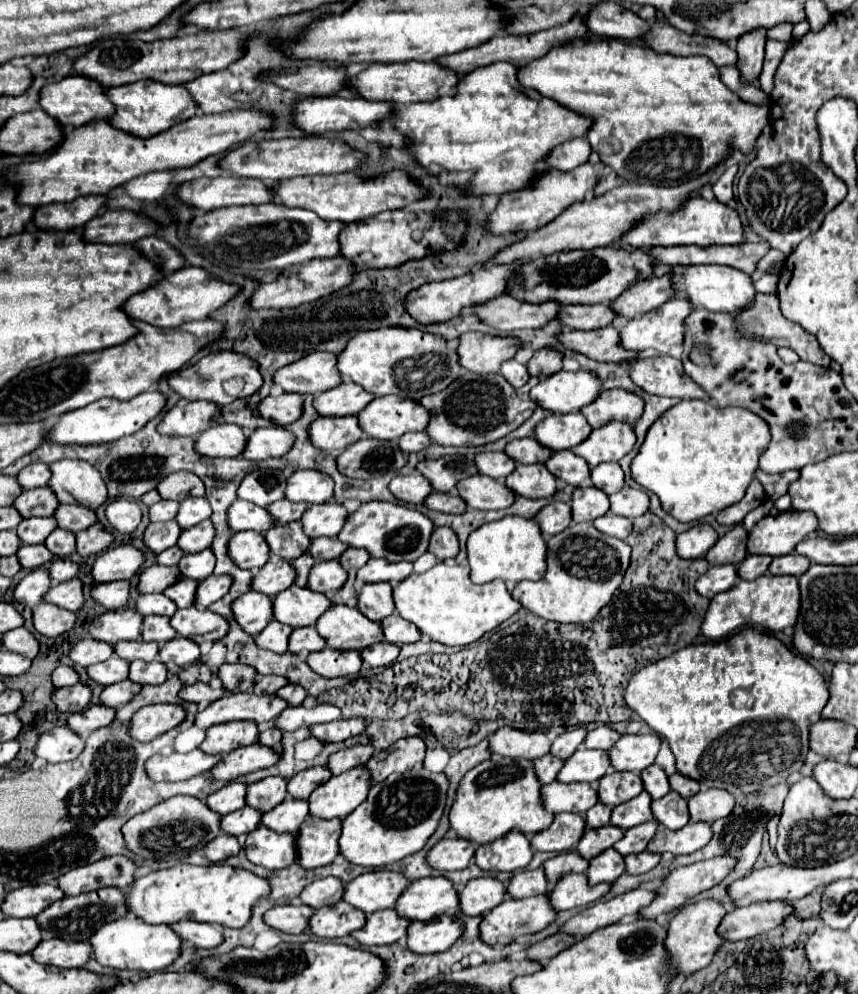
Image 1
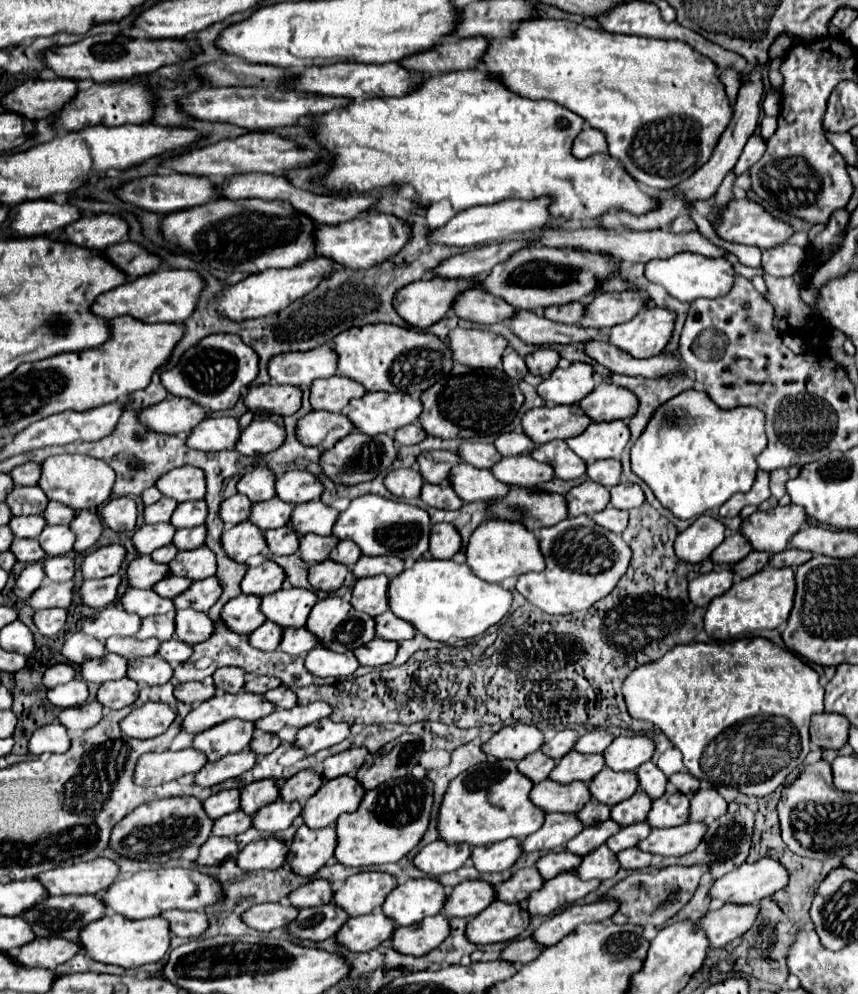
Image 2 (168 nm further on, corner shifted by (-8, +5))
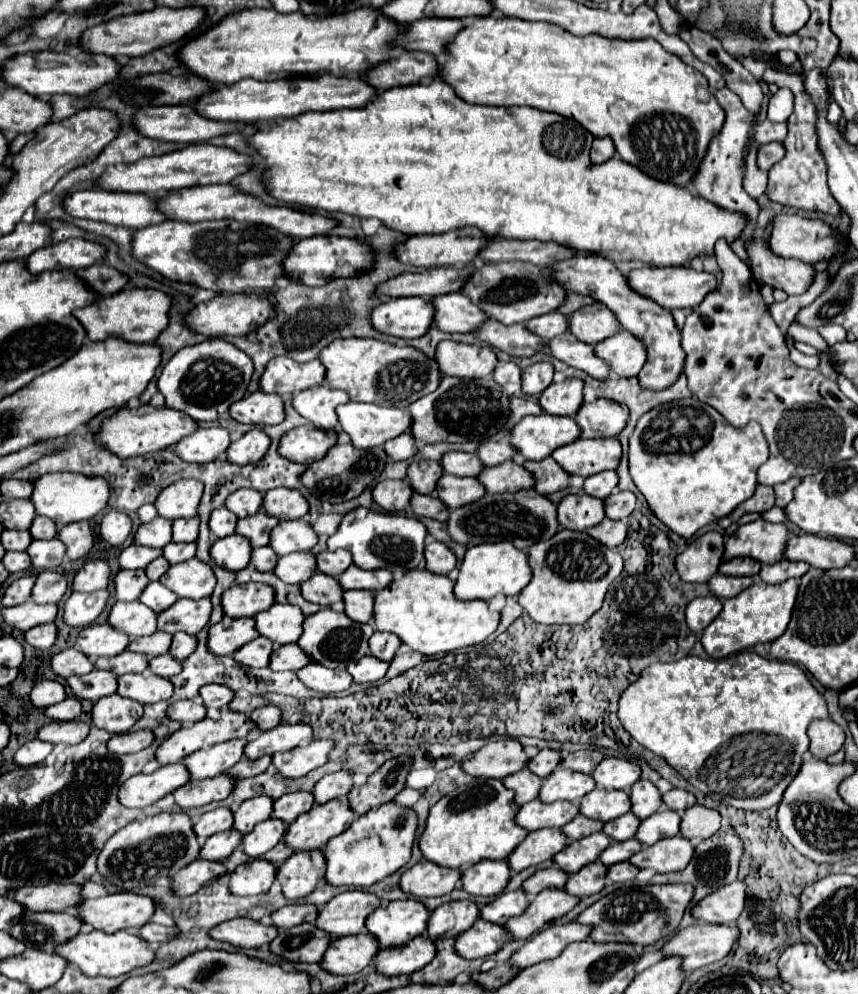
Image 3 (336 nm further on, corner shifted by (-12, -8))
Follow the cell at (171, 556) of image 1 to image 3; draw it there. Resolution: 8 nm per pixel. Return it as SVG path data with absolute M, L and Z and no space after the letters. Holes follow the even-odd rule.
M157 557L157 561L151 561L151 563L147 565L145 573L147 573L147 577L149 577L151 581L159 581L161 575L165 575L169 567L171 567L171 565L169 565L169 561L165 561L165 557Z

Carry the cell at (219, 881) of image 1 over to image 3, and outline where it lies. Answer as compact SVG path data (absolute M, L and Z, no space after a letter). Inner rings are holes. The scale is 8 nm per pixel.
M121 891L99 899L85 899L81 903L81 919L93 929L101 929L105 933L121 929L137 933L151 921L157 909L161 909L159 901L153 901L147 895Z

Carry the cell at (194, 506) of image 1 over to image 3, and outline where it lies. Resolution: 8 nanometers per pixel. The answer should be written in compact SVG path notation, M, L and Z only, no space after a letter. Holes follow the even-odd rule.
M175 519L173 521L173 541L183 543L183 541L197 541L199 535L199 519Z

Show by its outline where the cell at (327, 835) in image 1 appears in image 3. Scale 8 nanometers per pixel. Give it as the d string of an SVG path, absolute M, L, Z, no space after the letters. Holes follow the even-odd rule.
M321 849L295 851L279 869L277 879L287 899L305 899L325 879L325 855Z

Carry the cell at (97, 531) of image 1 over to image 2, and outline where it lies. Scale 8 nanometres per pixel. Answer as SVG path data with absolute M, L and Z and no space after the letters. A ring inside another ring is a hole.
M91 510L77 512L77 516L69 524L69 528L75 534L73 550L77 550L77 552L85 552L91 546L95 546L95 542L99 540L99 536L103 532L103 524L101 524L99 516L95 512L91 512Z

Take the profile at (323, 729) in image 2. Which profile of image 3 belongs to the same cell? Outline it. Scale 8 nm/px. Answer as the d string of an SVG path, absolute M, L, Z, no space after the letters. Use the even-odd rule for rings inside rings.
M315 739L307 747L297 747L285 753L275 753L273 765L283 777L297 779L325 765L329 761L329 753L333 747L335 743L331 739Z

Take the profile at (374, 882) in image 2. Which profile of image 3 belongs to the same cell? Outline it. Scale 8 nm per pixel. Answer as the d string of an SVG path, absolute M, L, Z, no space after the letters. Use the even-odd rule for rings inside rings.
M345 891L335 895L319 913L317 927L331 935L357 935L365 929L367 917L381 905L381 899L369 891Z

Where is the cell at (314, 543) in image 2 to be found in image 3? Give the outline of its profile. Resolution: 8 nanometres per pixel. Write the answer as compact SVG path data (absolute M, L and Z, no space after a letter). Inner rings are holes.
M289 553L277 559L275 575L285 583L305 583L317 573L317 559L313 553Z

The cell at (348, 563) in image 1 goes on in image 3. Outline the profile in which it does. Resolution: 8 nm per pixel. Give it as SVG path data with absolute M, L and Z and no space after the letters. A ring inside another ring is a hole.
M345 549L323 551L323 553L317 555L317 567L319 567L319 571L325 573L325 575L331 575L331 577L339 577L349 565L353 565L353 557Z

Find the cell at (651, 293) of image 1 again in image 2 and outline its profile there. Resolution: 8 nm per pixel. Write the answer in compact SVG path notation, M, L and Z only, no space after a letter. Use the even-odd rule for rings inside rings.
M639 290L625 292L597 292L591 302L585 304L585 316L581 316L581 328L611 328L615 324L631 320L641 308L649 294Z

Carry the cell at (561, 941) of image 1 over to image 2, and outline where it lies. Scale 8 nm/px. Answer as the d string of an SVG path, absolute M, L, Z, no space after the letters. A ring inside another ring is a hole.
M525 938L525 940L513 940L509 942L509 946L499 954L499 960L505 960L509 964L515 964L515 966L521 966L521 964L527 964L531 960L535 960L539 956L539 952L543 950L543 946L531 938Z

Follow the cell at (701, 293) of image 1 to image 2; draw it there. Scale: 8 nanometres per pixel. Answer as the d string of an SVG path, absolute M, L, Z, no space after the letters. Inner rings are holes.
M681 252L667 260L649 260L645 266L645 278L667 290L669 296L681 302L693 302L697 298L719 298L725 296L733 286L733 266L725 258L705 258L701 254Z

